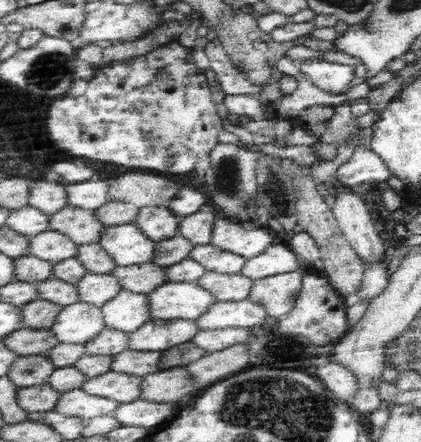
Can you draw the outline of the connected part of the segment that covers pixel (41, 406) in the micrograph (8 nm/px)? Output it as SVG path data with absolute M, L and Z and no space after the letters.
M50 383L20 387L18 405L29 413L48 412L56 408L60 396L62 393L50 386Z

